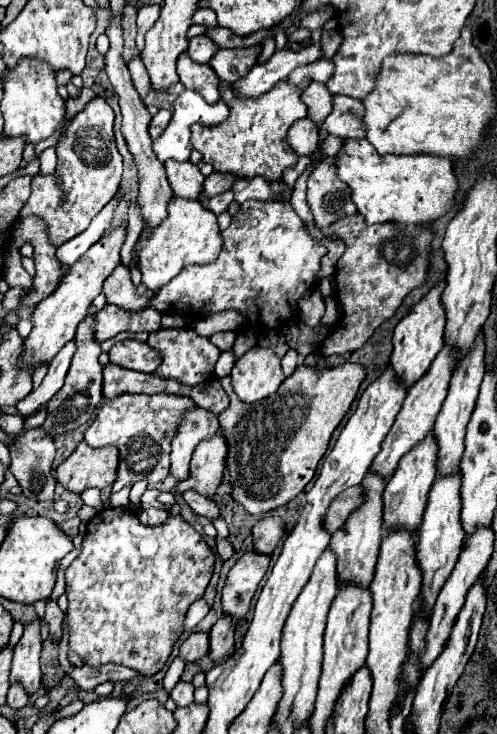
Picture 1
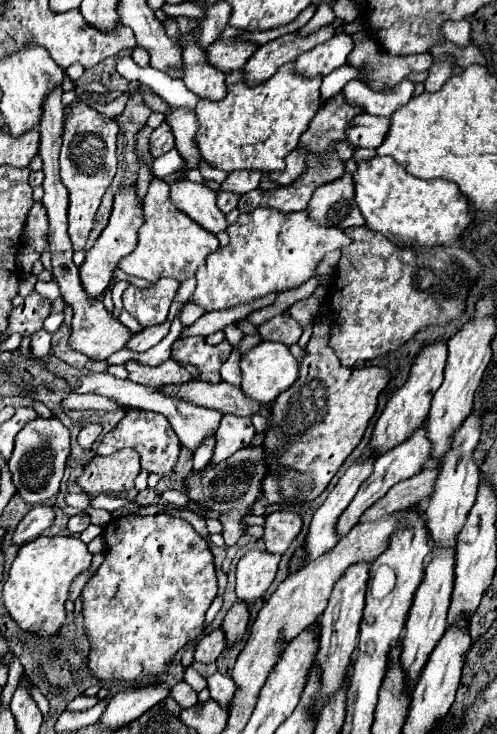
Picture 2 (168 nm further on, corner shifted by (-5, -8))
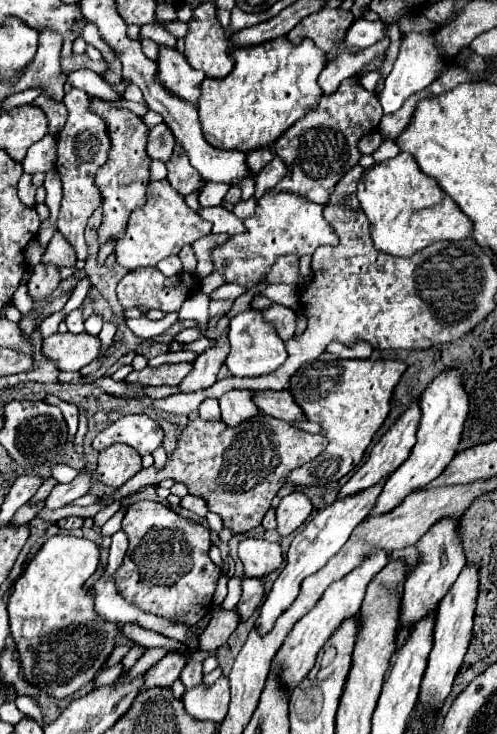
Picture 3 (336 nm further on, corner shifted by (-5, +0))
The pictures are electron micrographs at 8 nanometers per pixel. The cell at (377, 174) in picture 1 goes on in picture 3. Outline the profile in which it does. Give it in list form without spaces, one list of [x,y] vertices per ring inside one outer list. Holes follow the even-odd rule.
[[[408,152],[376,162],[358,182],[358,200],[372,224],[374,246],[392,256],[412,256],[440,240],[464,240],[472,232],[470,218],[452,202],[440,184],[426,176]]]

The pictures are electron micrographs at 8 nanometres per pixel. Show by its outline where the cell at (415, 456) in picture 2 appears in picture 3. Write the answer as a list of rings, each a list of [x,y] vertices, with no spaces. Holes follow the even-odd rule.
[[[382,480],[382,484],[376,484],[374,488],[366,488],[366,492],[358,492],[358,496],[346,496],[346,498],[336,498],[328,508],[320,510],[292,540],[290,548],[288,548],[288,558],[286,558],[286,566],[280,572],[280,576],[276,578],[270,594],[266,596],[262,608],[260,608],[260,616],[256,620],[256,624],[260,626],[260,632],[270,632],[270,628],[274,626],[276,618],[294,602],[294,598],[298,596],[300,584],[306,576],[310,576],[312,572],[320,570],[334,554],[340,552],[340,548],[348,542],[352,530],[358,526],[358,522],[362,522],[370,510],[376,504],[378,494],[382,492],[386,480]]]

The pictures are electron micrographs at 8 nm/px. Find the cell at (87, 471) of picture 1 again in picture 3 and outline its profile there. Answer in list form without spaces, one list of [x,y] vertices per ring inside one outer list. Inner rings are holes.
[[[112,444],[98,456],[96,478],[106,486],[120,488],[140,470],[142,470],[140,454],[134,448],[130,448],[128,444]]]

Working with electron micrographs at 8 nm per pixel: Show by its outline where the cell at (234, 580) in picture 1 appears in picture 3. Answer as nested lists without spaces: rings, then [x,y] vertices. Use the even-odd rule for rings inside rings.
[[[254,538],[242,540],[238,544],[238,556],[240,556],[242,564],[244,564],[244,576],[246,578],[264,578],[282,564],[282,548],[276,542],[262,542],[262,540],[256,542]]]

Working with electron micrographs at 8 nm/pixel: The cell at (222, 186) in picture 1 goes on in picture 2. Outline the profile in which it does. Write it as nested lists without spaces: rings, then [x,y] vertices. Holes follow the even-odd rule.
[[[230,172],[226,182],[222,184],[222,190],[234,192],[234,194],[246,194],[258,188],[258,182],[262,178],[262,172]]]

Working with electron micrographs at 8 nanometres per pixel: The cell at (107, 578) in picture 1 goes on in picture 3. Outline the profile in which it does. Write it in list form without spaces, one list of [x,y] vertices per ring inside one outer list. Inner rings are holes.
[[[136,502],[126,510],[126,516],[122,520],[122,530],[128,536],[128,550],[120,564],[120,568],[114,572],[114,582],[124,600],[130,600],[136,608],[168,618],[176,624],[196,624],[202,620],[212,606],[212,596],[216,590],[216,580],[220,578],[220,568],[210,560],[208,548],[210,548],[210,530],[176,514],[172,508],[160,504],[160,502]]]

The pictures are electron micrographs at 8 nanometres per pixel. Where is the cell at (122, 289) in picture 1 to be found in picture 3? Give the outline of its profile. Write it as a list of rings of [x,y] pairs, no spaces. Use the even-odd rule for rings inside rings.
[[[138,268],[128,272],[118,282],[118,300],[128,308],[158,308],[162,312],[180,310],[182,302],[188,298],[196,278],[190,274],[176,274],[174,284],[158,268]]]

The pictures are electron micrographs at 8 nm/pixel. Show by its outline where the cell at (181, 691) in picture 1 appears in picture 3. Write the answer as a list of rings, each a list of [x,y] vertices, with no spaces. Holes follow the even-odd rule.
[[[188,662],[180,674],[180,680],[186,686],[186,690],[198,686],[202,682],[202,664],[200,662]]]

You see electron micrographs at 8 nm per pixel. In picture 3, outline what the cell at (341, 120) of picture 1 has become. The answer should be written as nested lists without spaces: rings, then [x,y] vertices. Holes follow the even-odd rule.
[[[422,90],[422,92],[414,94],[414,96],[410,96],[410,98],[402,104],[400,110],[396,110],[396,112],[392,112],[392,114],[384,114],[382,120],[380,120],[380,124],[378,124],[380,136],[382,136],[384,140],[394,140],[394,136],[402,134],[402,130],[404,130],[404,128],[408,126],[408,122],[410,122],[410,116],[412,116],[412,110],[414,110],[416,102],[418,102],[420,98],[426,98],[426,96],[432,96],[432,92],[430,92],[430,90]]]

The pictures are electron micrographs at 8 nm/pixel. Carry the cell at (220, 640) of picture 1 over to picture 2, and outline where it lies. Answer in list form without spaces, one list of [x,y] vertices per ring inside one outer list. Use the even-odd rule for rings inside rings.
[[[236,602],[224,622],[222,622],[222,630],[226,632],[226,642],[228,646],[236,644],[242,640],[242,636],[246,634],[246,628],[248,628],[248,622],[250,622],[250,610],[248,610],[248,604],[246,602]]]

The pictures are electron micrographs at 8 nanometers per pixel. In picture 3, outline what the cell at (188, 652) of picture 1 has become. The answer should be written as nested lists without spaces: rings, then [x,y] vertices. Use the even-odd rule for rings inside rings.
[[[214,606],[210,616],[212,616],[210,624],[202,632],[200,644],[198,644],[198,648],[206,650],[206,652],[218,650],[228,640],[228,636],[234,632],[234,628],[238,626],[238,614],[234,610],[226,612],[226,610],[220,610],[218,606]]]

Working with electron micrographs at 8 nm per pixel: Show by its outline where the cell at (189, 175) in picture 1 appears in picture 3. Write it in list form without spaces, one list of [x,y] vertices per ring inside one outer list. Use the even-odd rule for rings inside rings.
[[[214,206],[214,208],[200,208],[198,214],[202,220],[212,222],[214,232],[226,232],[226,234],[240,234],[244,232],[244,224],[240,218],[236,218],[232,212],[228,212],[224,206]]]

